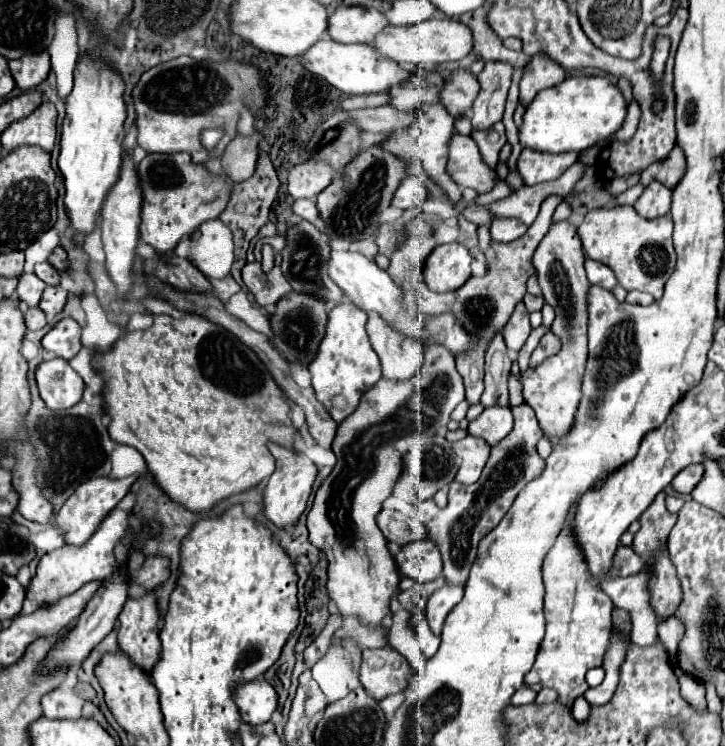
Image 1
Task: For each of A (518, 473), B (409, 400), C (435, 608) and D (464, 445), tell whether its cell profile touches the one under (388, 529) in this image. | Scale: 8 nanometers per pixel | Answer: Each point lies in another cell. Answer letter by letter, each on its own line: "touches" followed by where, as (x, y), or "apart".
A: touches (426, 531)
B: touches (379, 527)
C: apart
D: apart

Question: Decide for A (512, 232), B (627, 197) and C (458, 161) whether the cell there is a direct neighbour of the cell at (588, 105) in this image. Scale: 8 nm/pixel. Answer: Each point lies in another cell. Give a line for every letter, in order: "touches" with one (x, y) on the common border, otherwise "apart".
A: apart
B: apart
C: apart

